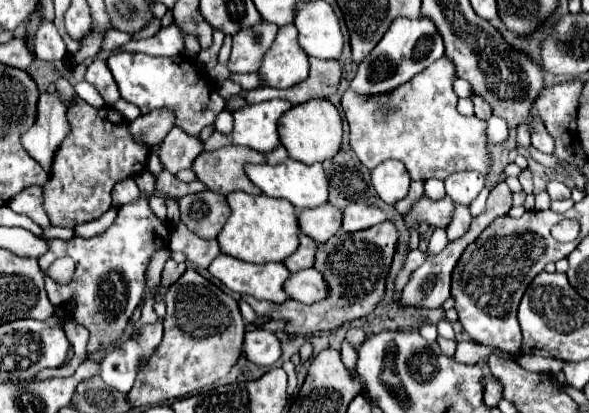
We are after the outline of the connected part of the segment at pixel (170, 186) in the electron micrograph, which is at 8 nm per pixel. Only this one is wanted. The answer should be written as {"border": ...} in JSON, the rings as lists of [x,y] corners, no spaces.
{"border":[[[162,171],[158,177],[156,177],[156,185],[154,185],[154,191],[162,191],[162,193],[170,193],[174,197],[184,197],[188,193],[198,193],[198,191],[204,191],[206,187],[200,183],[200,181],[192,181],[192,183],[184,183],[180,181],[178,177],[174,177],[172,173],[168,171]]]}

